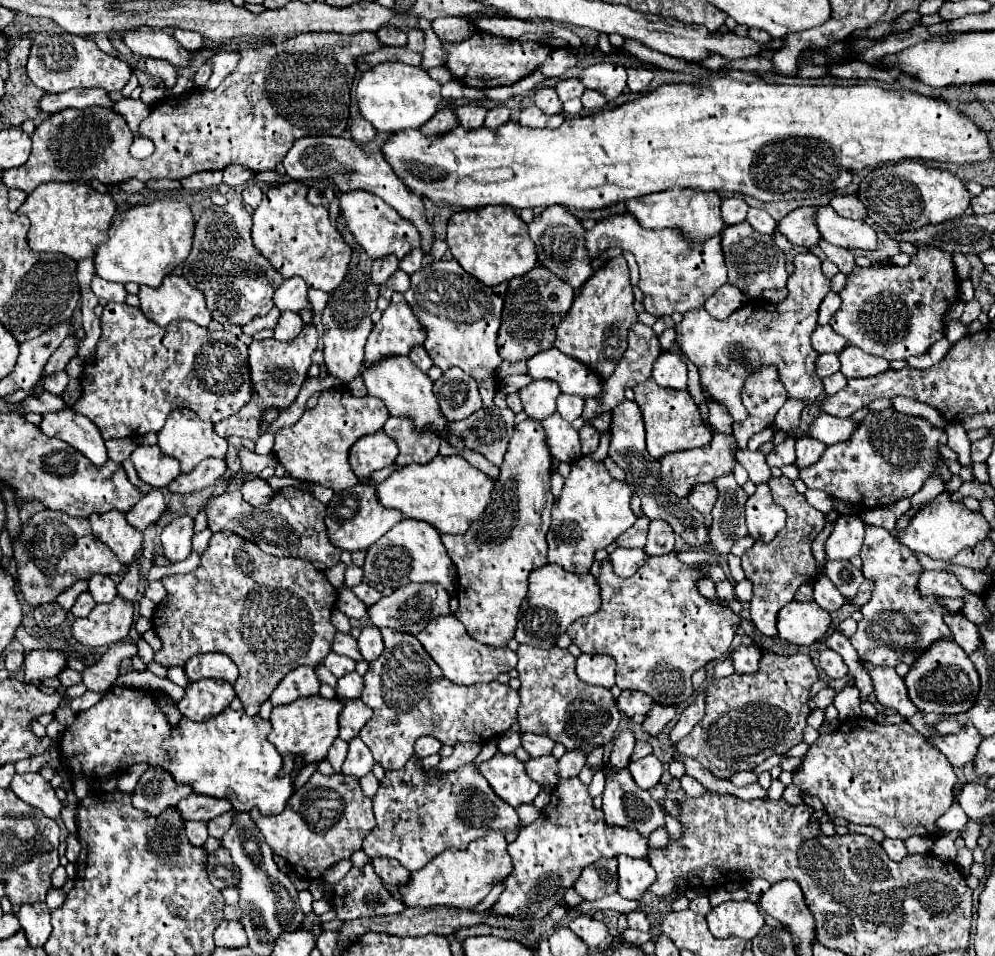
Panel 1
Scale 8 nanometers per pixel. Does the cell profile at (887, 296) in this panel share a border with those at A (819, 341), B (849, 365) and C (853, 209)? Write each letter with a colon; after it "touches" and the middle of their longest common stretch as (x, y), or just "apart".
A: touches (838, 333)
B: touches (868, 352)
C: apart

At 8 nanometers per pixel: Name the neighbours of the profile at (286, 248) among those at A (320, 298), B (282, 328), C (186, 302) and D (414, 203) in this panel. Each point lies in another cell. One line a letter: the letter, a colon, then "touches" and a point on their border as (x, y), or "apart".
A: touches (319, 289)
B: apart
C: apart
D: touches (297, 180)

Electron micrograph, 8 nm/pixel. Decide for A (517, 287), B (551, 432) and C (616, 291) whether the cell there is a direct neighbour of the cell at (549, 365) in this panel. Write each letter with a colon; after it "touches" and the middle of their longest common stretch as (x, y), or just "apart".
A: touches (540, 352)
B: apart
C: touches (580, 362)

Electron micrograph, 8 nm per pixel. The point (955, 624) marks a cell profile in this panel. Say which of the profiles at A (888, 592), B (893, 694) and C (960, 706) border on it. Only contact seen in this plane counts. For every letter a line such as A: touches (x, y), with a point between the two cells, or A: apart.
A: touches (948, 624)
B: apart
C: touches (960, 647)

